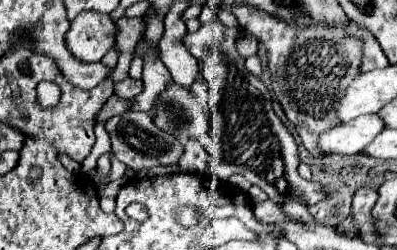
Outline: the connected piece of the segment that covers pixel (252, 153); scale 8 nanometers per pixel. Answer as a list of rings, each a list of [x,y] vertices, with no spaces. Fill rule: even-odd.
[[[213,19],[211,23],[203,23],[195,33],[185,33],[181,39],[189,53],[203,61],[203,75],[209,85],[209,111],[213,121],[211,141],[207,145],[209,175],[227,181],[231,175],[241,173],[261,191],[265,191],[277,205],[299,197],[301,191],[307,205],[315,205],[329,195],[329,189],[323,189],[319,183],[305,181],[297,175],[299,157],[295,139],[273,113],[269,89],[259,77],[245,69],[245,59],[235,49],[237,37],[239,29],[225,27],[221,21]]]

